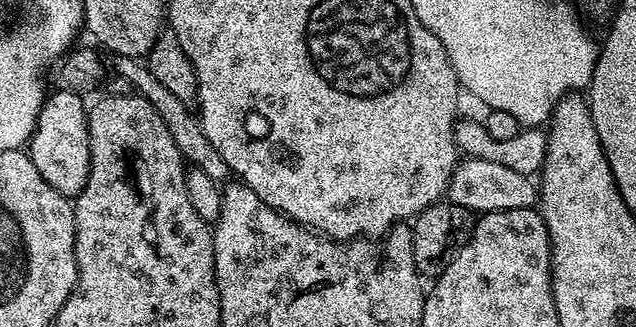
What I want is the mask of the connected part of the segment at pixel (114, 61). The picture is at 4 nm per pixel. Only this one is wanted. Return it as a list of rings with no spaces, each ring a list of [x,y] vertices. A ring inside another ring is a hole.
[[[111,55],[109,67],[110,70],[112,67],[112,72],[117,73],[119,77],[131,82],[134,90],[145,96],[155,106],[157,113],[161,113],[161,121],[165,121],[165,129],[169,129],[173,141],[177,141],[177,149],[191,167],[201,169],[201,173],[209,173],[209,177],[213,177],[217,181],[228,178],[229,170],[223,160],[223,153],[213,149],[209,137],[205,137],[196,112],[188,104],[182,103],[177,97],[173,97],[171,90],[165,89],[165,85],[161,85],[161,81],[157,81],[157,77],[153,77],[153,73],[149,73],[147,64],[142,58],[134,59],[128,55]]]

